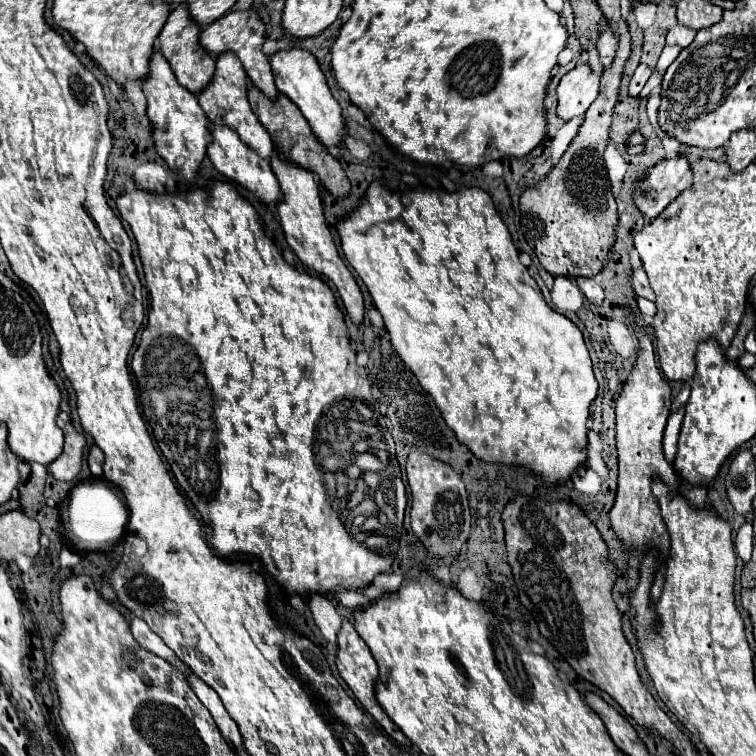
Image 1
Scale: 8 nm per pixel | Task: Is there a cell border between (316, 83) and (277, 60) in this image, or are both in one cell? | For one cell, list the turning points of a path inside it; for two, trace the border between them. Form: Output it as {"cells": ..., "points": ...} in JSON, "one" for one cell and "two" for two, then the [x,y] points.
{"cells":"one","points":[[302,83],[283,66]]}

